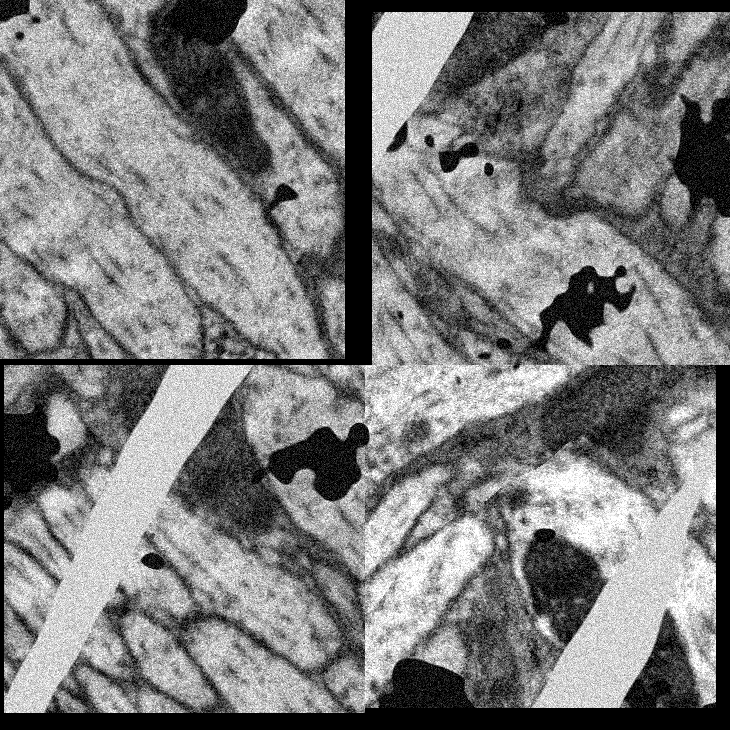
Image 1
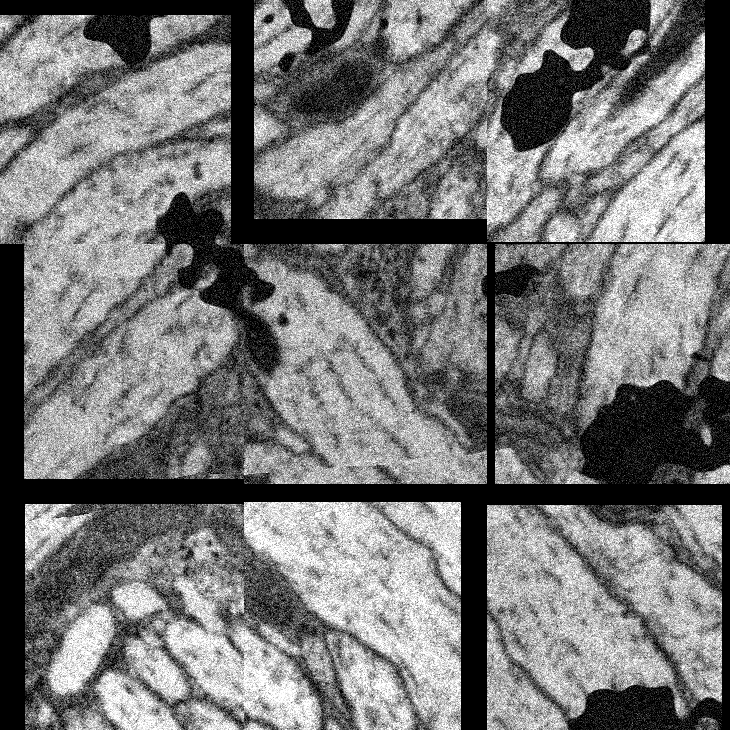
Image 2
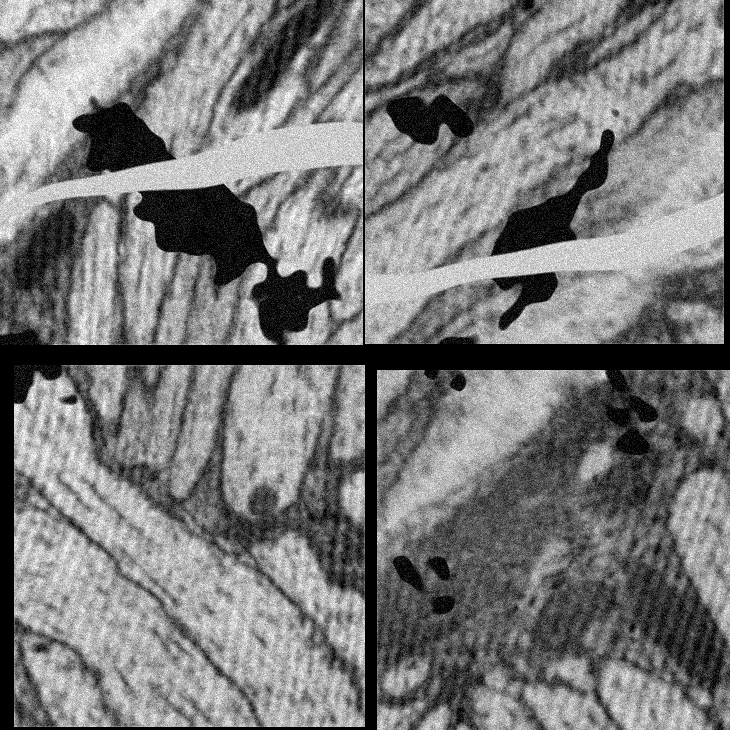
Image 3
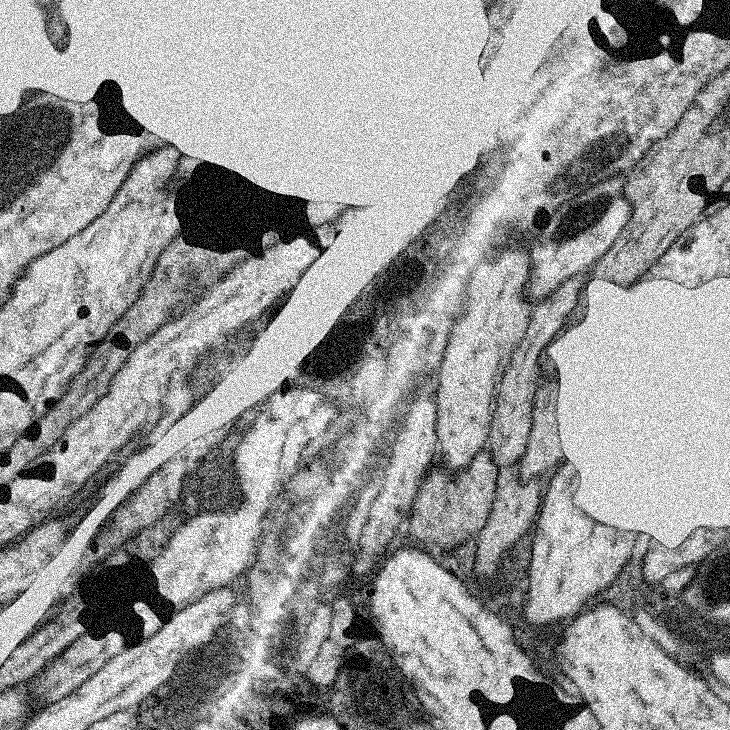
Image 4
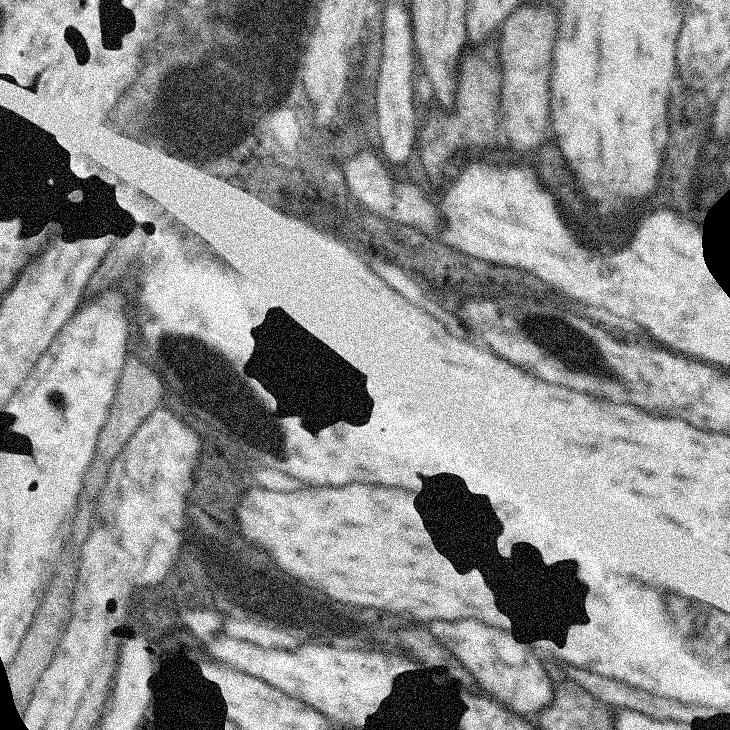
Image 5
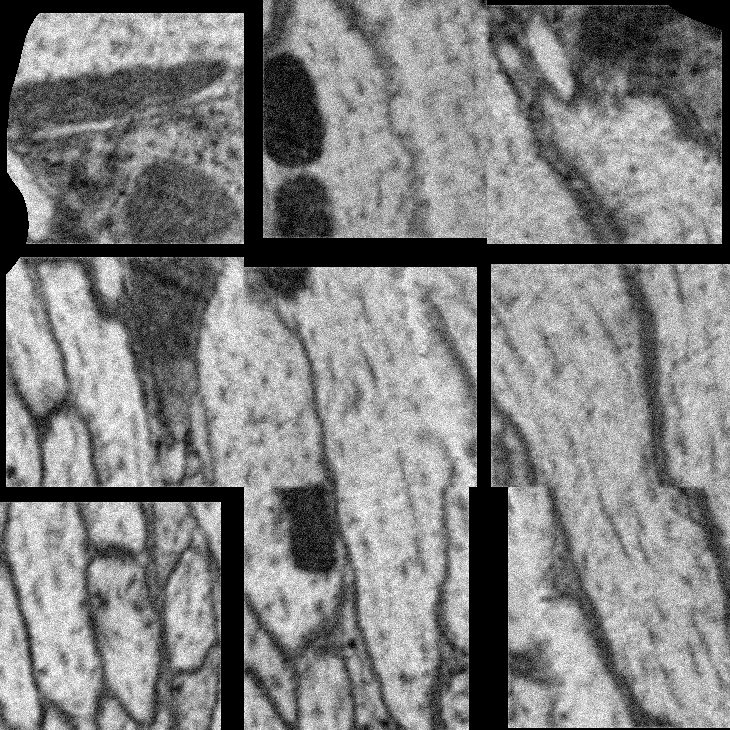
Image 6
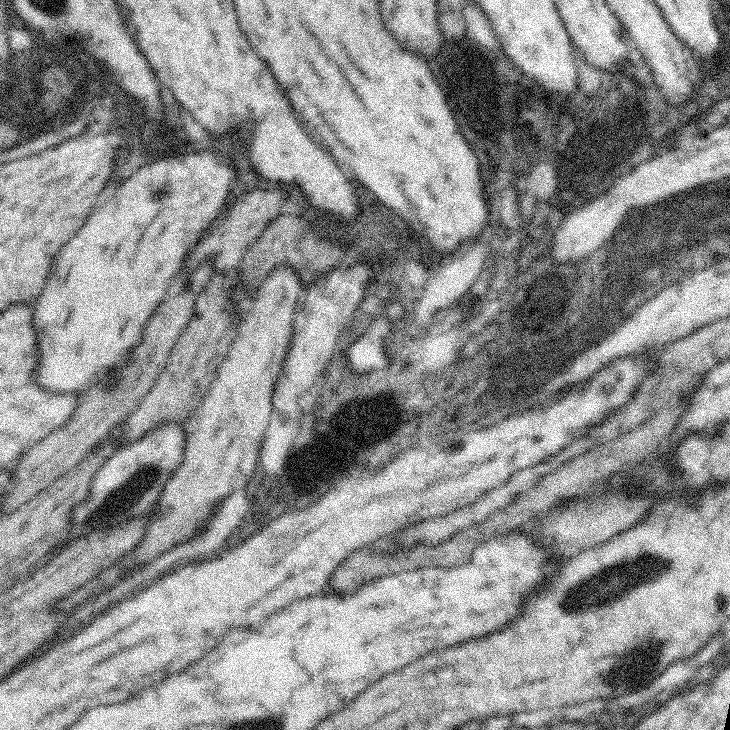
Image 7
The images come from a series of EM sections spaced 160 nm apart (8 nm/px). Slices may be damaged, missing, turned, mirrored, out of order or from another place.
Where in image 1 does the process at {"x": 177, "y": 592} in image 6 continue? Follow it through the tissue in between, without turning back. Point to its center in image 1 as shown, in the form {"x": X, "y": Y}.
{"x": 32, "y": 307}

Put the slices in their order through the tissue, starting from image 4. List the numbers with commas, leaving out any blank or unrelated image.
4, 7, 3, 2, 5, 1, 6

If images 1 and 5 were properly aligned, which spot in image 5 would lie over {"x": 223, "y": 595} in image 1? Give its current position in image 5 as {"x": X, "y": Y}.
{"x": 302, "y": 682}

